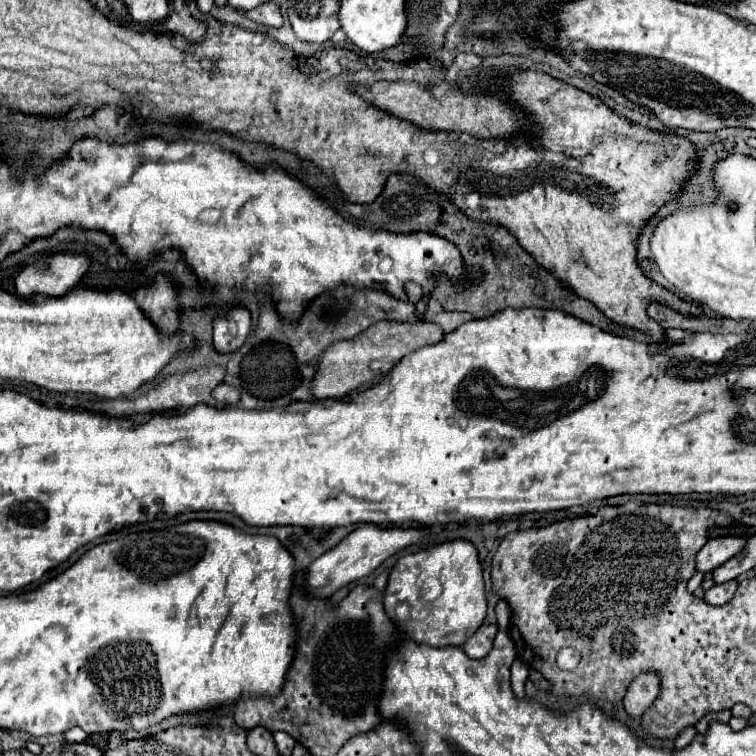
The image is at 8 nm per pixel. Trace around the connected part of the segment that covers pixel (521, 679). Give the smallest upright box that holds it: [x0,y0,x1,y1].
[511,659,529,699]

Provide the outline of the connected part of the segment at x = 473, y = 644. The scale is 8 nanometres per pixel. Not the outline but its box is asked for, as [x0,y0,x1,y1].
[463,625,497,659]

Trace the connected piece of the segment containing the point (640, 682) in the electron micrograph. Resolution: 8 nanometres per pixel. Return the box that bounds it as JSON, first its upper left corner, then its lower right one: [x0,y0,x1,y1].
[623,673,659,719]

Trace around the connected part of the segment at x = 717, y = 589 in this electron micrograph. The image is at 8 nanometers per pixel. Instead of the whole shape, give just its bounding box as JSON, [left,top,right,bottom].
[705,581,737,605]

